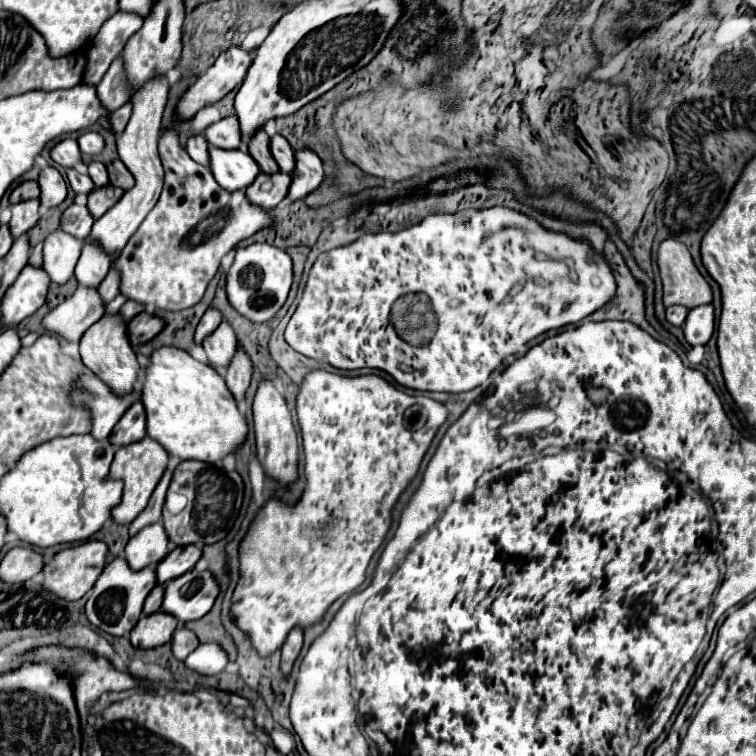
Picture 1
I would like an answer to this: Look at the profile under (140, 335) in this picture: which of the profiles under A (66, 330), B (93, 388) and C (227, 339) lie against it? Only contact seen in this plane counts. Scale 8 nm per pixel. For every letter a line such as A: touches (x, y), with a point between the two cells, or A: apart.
A: apart
B: apart
C: apart

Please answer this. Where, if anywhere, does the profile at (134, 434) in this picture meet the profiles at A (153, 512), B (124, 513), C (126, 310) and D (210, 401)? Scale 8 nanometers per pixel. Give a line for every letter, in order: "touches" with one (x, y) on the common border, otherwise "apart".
A: apart
B: touches (132, 442)
C: apart
D: touches (145, 415)

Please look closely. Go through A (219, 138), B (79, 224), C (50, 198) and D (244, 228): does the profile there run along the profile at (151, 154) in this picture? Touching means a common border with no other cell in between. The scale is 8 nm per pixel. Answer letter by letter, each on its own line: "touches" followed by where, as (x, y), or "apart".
A: apart
B: touches (90, 230)
C: apart
D: touches (159, 195)

